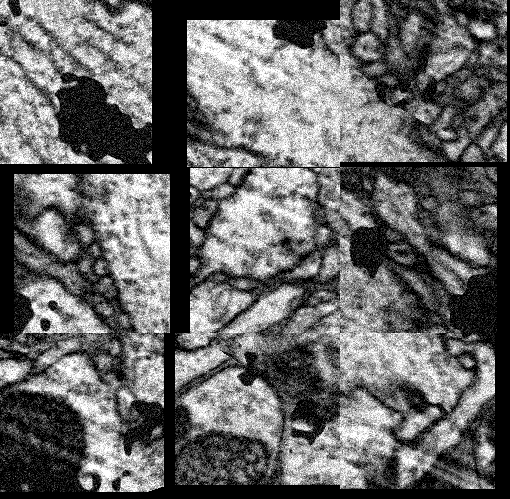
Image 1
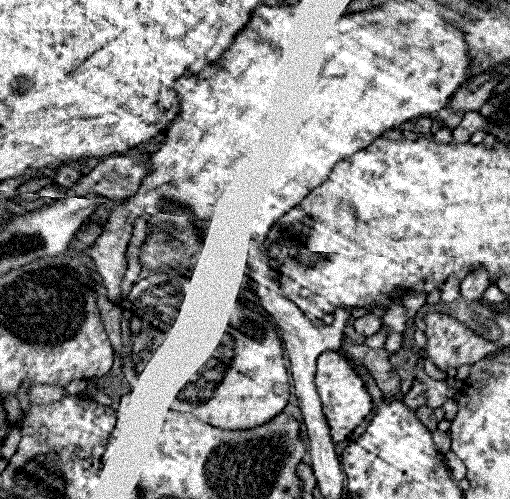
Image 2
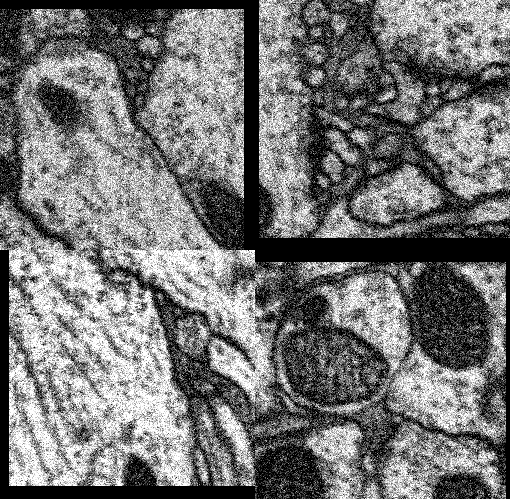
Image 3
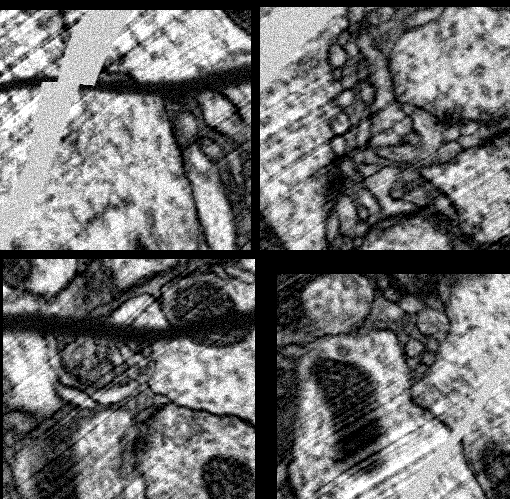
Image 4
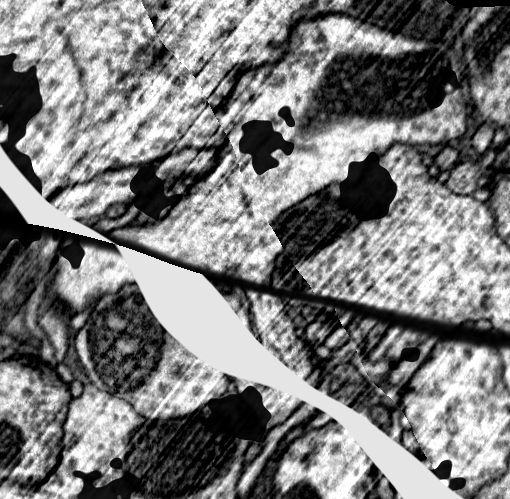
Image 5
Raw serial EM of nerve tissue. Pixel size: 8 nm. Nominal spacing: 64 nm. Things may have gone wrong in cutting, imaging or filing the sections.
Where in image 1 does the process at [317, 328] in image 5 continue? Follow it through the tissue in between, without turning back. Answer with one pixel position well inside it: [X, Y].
[473, 157]

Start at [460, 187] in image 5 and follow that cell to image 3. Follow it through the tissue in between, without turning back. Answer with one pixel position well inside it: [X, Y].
[148, 46]

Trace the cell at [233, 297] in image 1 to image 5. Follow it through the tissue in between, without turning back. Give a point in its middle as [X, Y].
[343, 90]

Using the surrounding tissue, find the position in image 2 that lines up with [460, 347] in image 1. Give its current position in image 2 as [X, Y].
[341, 318]

